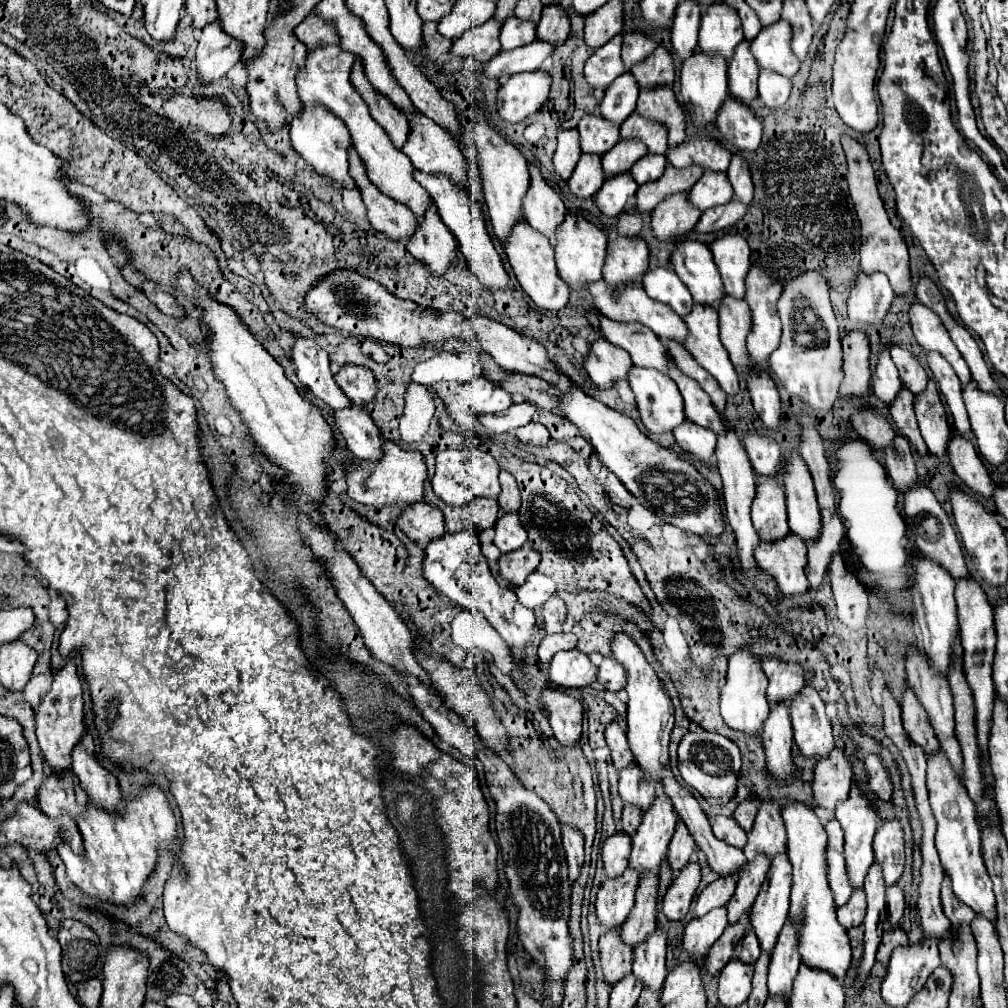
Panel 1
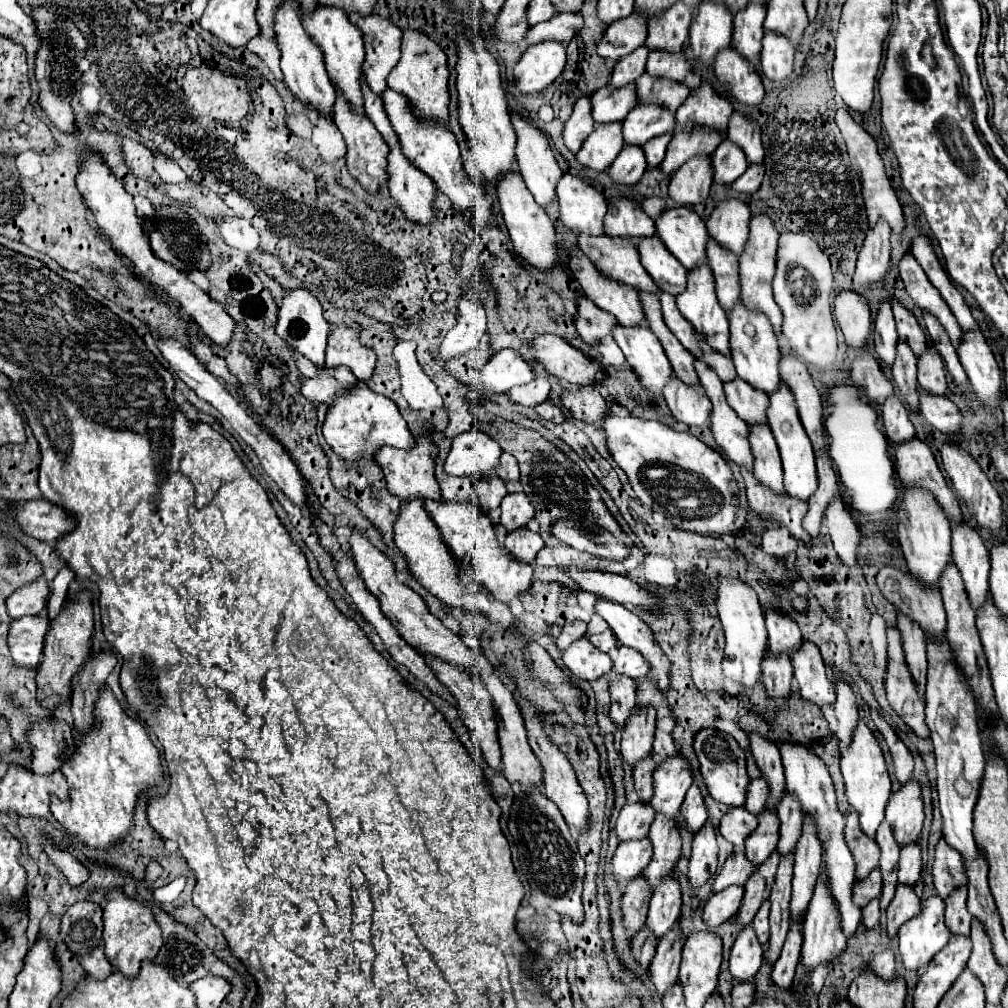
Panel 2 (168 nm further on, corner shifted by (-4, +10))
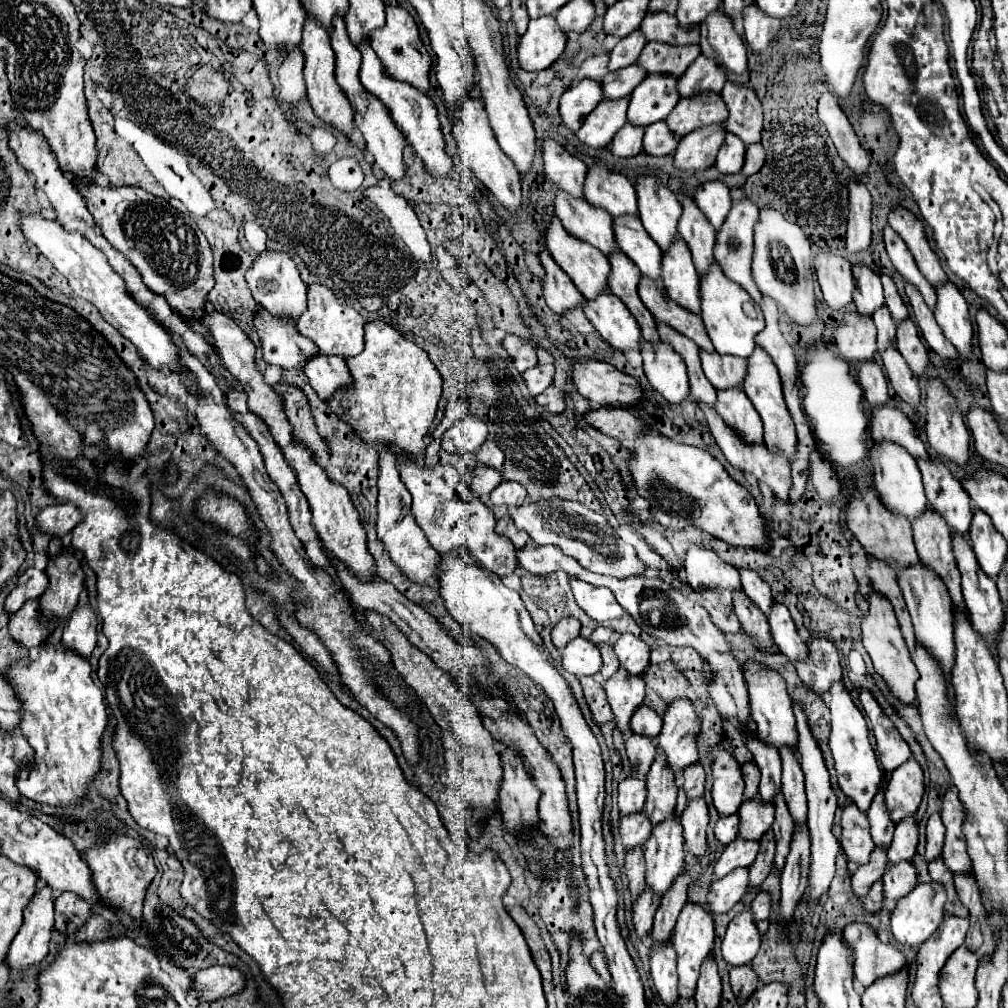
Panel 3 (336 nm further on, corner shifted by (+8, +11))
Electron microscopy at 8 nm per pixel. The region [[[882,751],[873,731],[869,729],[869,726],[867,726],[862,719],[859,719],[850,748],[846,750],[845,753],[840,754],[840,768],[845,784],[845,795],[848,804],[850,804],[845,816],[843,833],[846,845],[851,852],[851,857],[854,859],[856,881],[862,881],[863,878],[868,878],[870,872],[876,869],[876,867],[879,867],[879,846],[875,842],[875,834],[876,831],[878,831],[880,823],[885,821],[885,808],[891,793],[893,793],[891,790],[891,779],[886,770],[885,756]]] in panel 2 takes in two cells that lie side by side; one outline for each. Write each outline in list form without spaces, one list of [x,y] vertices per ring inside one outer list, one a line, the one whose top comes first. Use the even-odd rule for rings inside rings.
[[[859,719],[850,748],[845,753],[840,754],[840,768],[848,804],[859,814],[859,826],[863,835],[872,839],[875,839],[880,823],[885,821],[885,808],[891,793],[893,793],[882,751],[873,731],[862,719]]]
[[[852,807],[845,816],[844,837],[855,863],[856,881],[868,878],[870,872],[879,867],[879,846],[875,839],[863,835],[859,826],[859,814]]]

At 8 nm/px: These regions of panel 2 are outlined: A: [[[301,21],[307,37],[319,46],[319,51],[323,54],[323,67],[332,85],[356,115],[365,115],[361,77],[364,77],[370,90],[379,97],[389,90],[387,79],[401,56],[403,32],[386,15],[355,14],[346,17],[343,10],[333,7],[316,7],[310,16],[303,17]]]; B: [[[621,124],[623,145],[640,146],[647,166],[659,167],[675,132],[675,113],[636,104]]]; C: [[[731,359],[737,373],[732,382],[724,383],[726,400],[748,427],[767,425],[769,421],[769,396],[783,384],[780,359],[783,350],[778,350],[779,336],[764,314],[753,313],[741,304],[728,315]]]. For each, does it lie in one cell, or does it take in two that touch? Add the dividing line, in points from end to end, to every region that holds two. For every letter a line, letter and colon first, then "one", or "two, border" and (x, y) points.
A: two, border (349, 17), (349, 21), (362, 34), (364, 58), (361, 64), (361, 71), (363, 76)
B: two, border (673, 132), (666, 131), (651, 137), (641, 147)
C: two, border (737, 374), (742, 380), (761, 390), (768, 397)

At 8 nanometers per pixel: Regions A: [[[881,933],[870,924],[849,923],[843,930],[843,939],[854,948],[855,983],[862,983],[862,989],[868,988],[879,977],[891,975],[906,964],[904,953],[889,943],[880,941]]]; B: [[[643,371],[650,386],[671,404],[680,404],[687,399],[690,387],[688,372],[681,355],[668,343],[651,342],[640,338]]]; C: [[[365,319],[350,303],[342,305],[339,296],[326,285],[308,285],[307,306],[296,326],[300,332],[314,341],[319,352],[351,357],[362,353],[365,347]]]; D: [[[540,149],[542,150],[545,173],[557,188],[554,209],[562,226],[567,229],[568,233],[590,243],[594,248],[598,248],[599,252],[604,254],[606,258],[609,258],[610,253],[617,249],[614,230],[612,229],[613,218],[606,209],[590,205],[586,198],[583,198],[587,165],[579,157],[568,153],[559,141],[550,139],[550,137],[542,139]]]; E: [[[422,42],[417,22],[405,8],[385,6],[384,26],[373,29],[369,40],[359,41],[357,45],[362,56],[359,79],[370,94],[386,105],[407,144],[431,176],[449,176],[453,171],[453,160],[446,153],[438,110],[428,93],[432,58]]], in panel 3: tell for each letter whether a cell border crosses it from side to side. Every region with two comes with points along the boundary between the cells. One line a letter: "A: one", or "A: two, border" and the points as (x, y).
A: one
B: one
C: one
D: two, border (557, 190), (565, 190), (574, 196), (582, 197)
E: two, border (368, 40), (383, 68), (391, 76), (399, 80), (405, 80), (427, 93)

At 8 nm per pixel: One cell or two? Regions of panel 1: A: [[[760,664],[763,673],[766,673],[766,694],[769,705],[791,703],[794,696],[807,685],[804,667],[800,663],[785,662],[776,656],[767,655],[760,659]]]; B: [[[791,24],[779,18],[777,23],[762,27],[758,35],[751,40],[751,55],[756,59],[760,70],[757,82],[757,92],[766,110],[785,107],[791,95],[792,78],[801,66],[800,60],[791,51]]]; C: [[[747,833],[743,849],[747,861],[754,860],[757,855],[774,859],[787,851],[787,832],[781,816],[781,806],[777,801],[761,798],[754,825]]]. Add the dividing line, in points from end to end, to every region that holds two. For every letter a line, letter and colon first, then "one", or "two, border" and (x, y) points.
A: one
B: two, border (761, 69), (773, 70), (791, 79)
C: one

